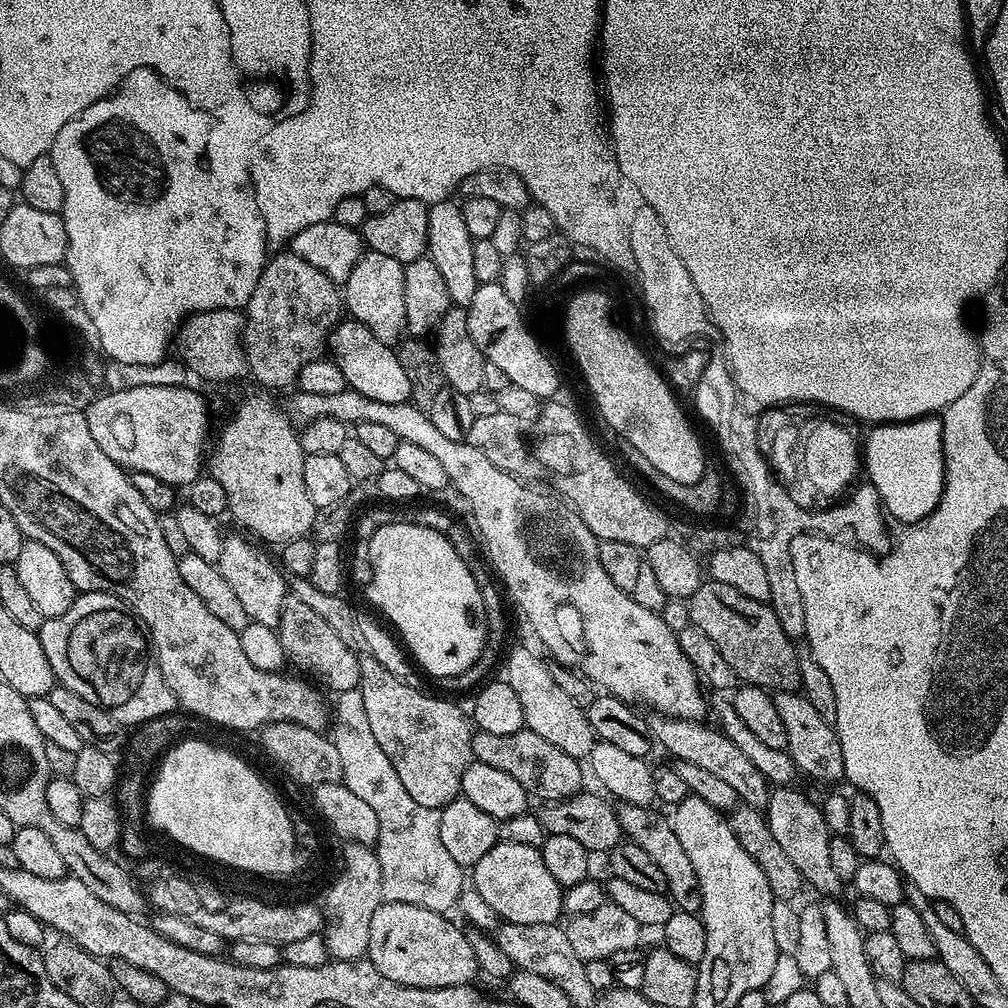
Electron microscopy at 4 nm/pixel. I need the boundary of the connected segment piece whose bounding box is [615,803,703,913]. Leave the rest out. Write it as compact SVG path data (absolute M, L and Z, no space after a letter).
M617 803L616 817L620 823L620 831L631 843L642 846L650 858L654 858L658 868L662 870L667 880L668 891L673 905L681 912L699 913L703 906L702 890L698 886L698 874L694 874L694 865L682 850L682 842L678 842L678 834L674 834L672 821L652 806L634 806L633 804Z

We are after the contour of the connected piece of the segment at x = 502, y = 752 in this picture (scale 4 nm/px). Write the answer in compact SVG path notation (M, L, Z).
M529 728L518 734L486 734L479 730L472 733L472 755L475 763L494 766L494 770L503 770L510 778L518 781L528 791L529 797L540 799L540 802L566 800L575 796L585 787L584 772L581 761L562 754L558 746L546 742L546 738L534 734Z

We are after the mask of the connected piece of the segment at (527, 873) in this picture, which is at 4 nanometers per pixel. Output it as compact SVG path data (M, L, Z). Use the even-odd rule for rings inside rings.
M497 842L471 868L470 884L496 916L510 924L554 924L564 912L564 892L546 870L539 848Z

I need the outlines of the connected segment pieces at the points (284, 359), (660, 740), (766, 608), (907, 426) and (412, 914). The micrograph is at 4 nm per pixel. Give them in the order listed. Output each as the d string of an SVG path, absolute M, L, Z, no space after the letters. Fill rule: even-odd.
M290 250L275 256L265 263L258 286L254 286L254 294L248 299L244 318L248 370L251 379L265 384L260 385L265 389L295 385L305 366L311 360L321 359L320 351L325 351L332 329L342 319L337 281Z
M652 714L647 717L648 725L652 731L655 743L660 744L676 760L694 762L694 766L702 766L709 774L724 779L736 792L737 797L745 805L759 810L767 809L770 785L768 780L730 738L720 731L719 727L707 728L707 723L697 720L679 720L676 716L662 716Z
M708 578L694 590L687 601L691 624L707 634L718 646L722 658L734 670L737 681L767 688L769 692L800 692L800 656L794 640L787 636L778 622L772 605L762 600L746 598L734 586Z
M936 416L875 425L862 448L867 479L879 492L885 511L905 525L912 525L932 513L944 489L943 421Z
M383 903L378 910L374 910L374 918L370 921L370 942L368 943L367 959L371 960L374 966L378 966L378 970L382 970L382 974L386 974L386 978L394 978L394 982L398 982L402 986L422 986L423 988L449 988L450 986L458 986L459 984L472 984L475 976L478 976L478 969L474 958L474 951L471 949L465 929L460 929L458 925L451 924L447 915L435 912L434 910L423 909L422 906L410 904L393 904Z

